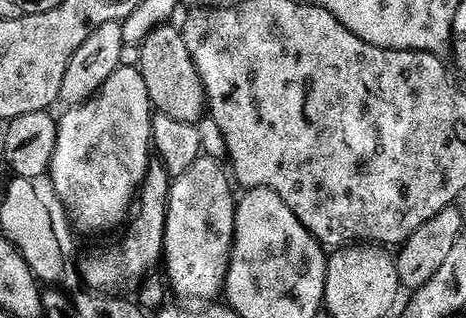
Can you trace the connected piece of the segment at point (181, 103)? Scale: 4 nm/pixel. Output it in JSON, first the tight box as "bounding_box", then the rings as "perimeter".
{"bounding_box":[139,23,207,124],"perimeter":[[[169,23],[162,25],[144,42],[139,51],[139,68],[149,89],[151,104],[160,114],[181,122],[198,124],[207,111],[202,77],[198,75],[197,64],[190,53],[184,32],[171,26]]]}

